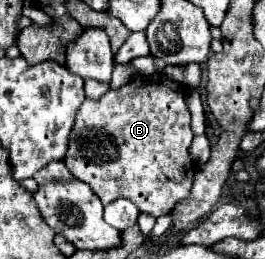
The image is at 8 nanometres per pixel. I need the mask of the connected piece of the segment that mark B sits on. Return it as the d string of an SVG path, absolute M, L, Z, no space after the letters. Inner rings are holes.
M164 74L134 76L128 84L108 90L100 100L84 100L68 136L68 152L64 162L74 178L86 182L98 194L104 206L116 198L128 198L138 206L140 212L158 218L170 214L178 202L190 196L196 172L196 164L188 152L190 144L192 130L190 110L186 106L186 88Z

